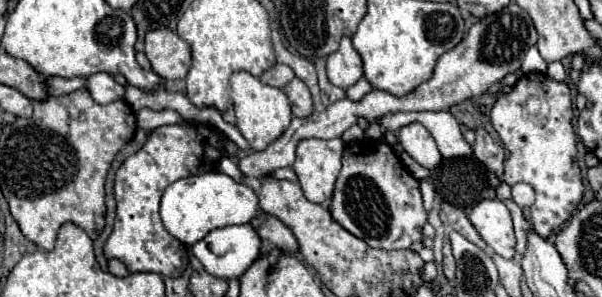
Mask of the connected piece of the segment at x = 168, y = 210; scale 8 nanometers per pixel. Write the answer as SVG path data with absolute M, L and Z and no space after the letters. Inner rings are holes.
M221 171L193 175L171 183L161 197L161 219L165 229L183 245L195 245L207 233L227 225L241 225L253 221L257 215L257 195L243 183L235 183Z

